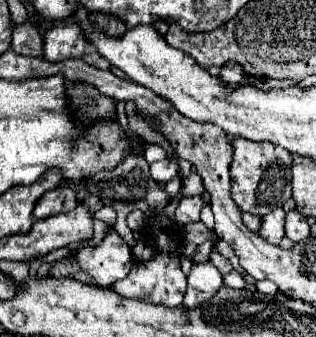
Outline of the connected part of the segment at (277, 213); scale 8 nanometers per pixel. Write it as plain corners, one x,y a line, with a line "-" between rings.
275,208
271,210
269,214
265,214
261,218
261,230
259,230
259,236
271,244
279,244
281,238
285,236
283,232
283,218
285,218
285,212
283,208

